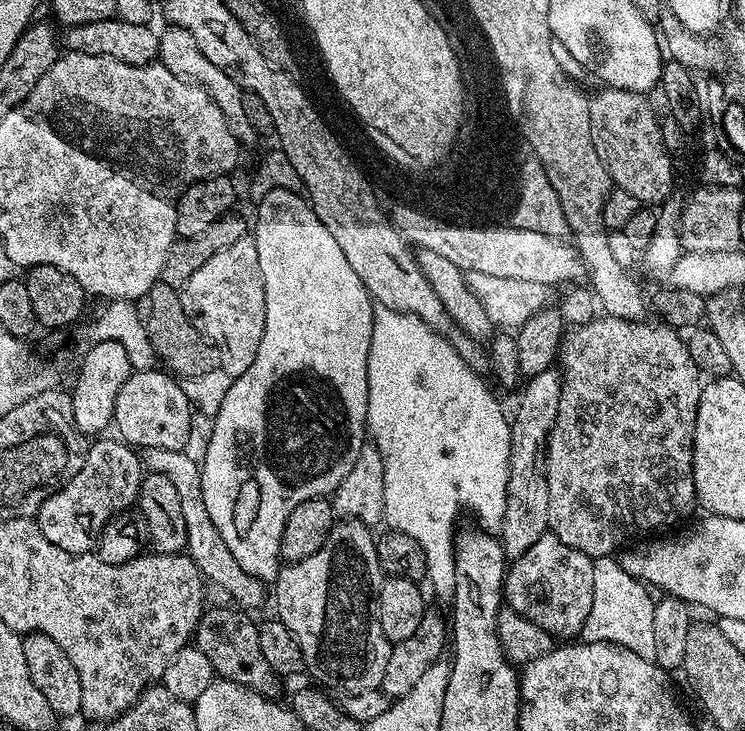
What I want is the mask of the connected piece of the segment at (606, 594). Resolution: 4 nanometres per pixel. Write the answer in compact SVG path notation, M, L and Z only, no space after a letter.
M595 557L593 566L593 603L589 617L583 623L581 639L585 643L616 644L639 657L654 661L655 599L650 596L651 591L637 578L628 574L615 557Z

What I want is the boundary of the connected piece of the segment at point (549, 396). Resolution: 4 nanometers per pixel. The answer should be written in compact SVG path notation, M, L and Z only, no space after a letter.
M555 367L542 374L527 377L524 393L516 404L516 417L511 417L510 470L506 486L506 514L498 529L498 540L504 545L505 557L522 555L538 538L549 531L548 511L550 490L546 490L544 452L548 448L548 435L558 418L561 373Z

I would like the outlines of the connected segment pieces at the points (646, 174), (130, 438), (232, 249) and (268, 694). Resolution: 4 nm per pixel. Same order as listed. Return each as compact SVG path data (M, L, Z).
M604 86L601 92L588 101L590 110L590 138L594 138L594 150L598 150L598 158L606 166L613 185L626 194L634 194L641 206L659 206L673 195L672 192L672 160L660 137L660 120L652 113L643 95L627 92L621 88Z
M155 367L145 372L133 371L122 382L118 398L114 402L112 419L119 439L137 449L184 450L192 436L194 409L184 393L184 385L177 377Z
M251 235L243 236L226 246L226 250L214 254L179 293L192 325L216 345L220 354L219 368L234 378L246 374L250 362L254 362L254 354L258 354L262 330L266 326L266 294L255 239Z
M209 607L205 611L196 627L194 647L202 650L206 658L210 658L210 666L219 679L233 680L242 686L253 688L265 698L279 697L281 681L272 671L270 662L266 662L262 646L258 646L260 630L257 621L252 621L247 611L232 608Z

